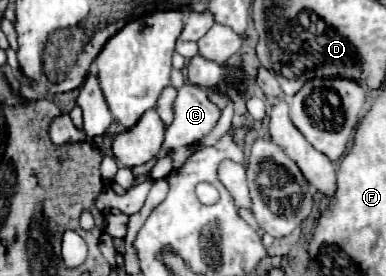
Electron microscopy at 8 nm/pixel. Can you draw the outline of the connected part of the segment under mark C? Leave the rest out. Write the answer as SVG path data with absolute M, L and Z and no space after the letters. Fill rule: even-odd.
M184 84L178 90L178 98L174 102L174 122L166 130L164 144L156 158L162 158L170 150L178 150L200 140L202 136L208 136L216 128L220 116L222 110L208 98L204 88Z

